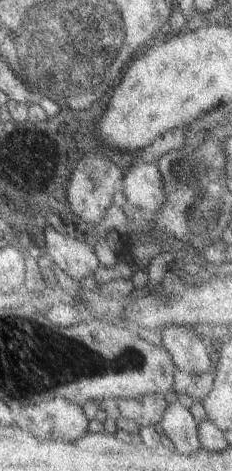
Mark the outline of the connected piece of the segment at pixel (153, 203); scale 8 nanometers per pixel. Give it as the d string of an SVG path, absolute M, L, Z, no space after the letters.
M133 163L124 171L121 188L126 202L134 208L154 212L163 203L161 176L154 163Z

